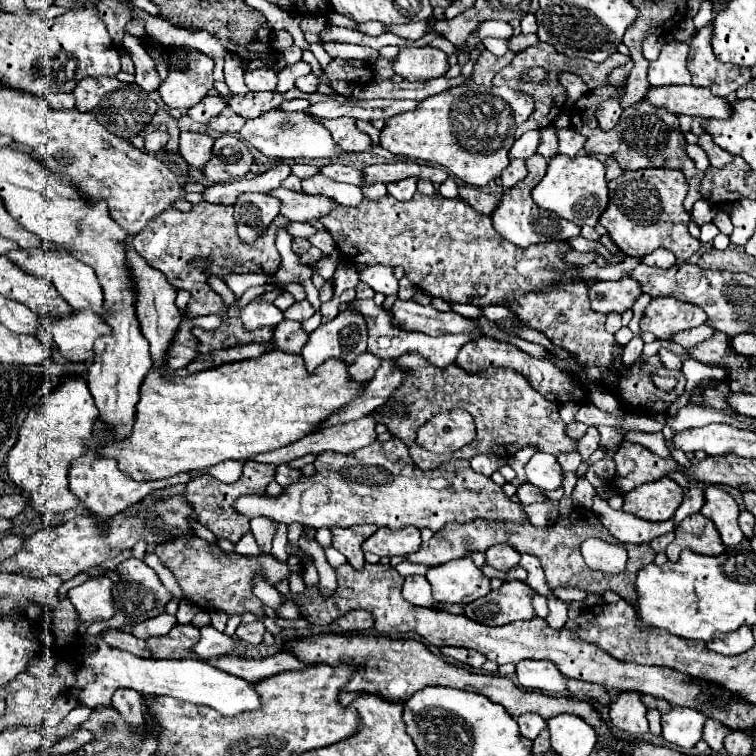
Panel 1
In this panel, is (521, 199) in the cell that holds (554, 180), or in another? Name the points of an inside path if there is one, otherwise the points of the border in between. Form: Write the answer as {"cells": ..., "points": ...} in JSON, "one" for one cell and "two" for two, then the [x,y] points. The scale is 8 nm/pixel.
{"cells":"two","points":[[548,159],[545,177],[533,188],[533,200],[539,208],[558,214],[561,218],[570,220],[581,227]]}

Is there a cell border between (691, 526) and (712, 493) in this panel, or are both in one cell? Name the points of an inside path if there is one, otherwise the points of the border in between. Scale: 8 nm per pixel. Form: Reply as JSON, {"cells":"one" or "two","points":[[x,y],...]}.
{"cells":"two","points":[[700,512],[703,516],[713,521],[721,535],[723,544],[727,548]]}

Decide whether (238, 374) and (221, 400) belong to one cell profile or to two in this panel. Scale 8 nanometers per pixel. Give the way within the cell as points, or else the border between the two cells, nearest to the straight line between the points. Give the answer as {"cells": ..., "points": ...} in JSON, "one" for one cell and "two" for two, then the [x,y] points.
{"cells":"one","points":[[233,387]]}

